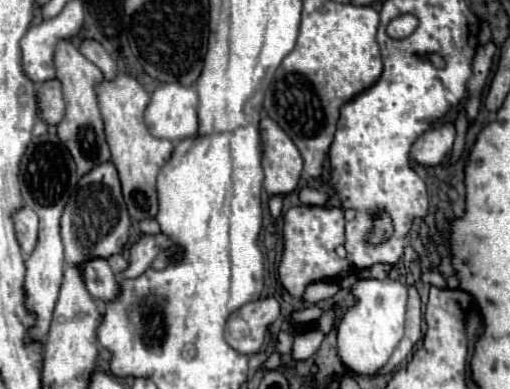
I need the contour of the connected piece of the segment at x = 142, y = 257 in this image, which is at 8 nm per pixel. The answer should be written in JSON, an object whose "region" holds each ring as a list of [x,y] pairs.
{"region":[[[157,234],[157,236],[141,236],[139,242],[129,246],[129,266],[119,272],[117,276],[121,278],[137,278],[141,276],[153,262],[153,258],[157,256],[157,252],[161,248],[167,248],[171,252],[175,252],[175,244],[165,236],[165,234]]]}

